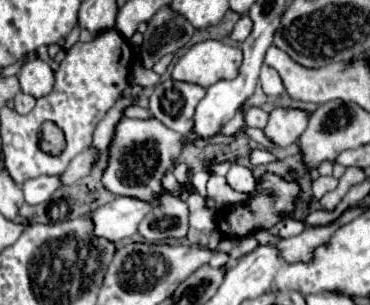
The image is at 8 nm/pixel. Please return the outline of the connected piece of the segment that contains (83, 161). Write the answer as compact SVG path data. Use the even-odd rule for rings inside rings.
M84 150L84 152L80 152L80 154L68 164L68 168L60 174L60 182L62 182L64 186L70 186L70 184L74 184L76 180L88 176L90 170L94 168L94 164L92 164L94 158L96 158L96 152L94 152L94 150Z

